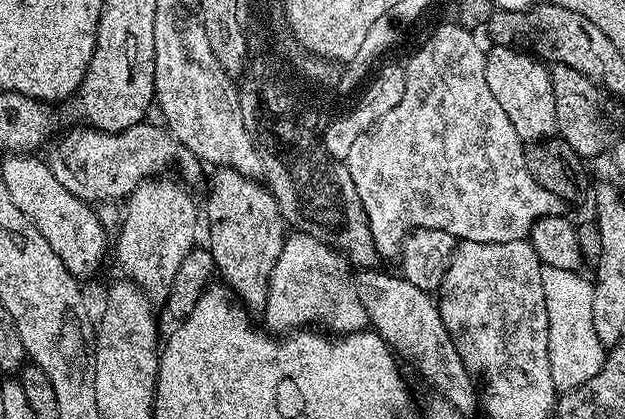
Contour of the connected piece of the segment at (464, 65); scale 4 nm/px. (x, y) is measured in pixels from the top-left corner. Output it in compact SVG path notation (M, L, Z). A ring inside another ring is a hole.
M455 21L450 23L443 23L435 32L430 32L429 38L426 40L423 49L420 49L419 55L415 56L415 60L406 60L405 63L405 94L401 97L401 101L398 105L393 105L393 109L389 109L389 113L385 113L385 117L381 117L371 126L368 131L357 135L357 142L349 149L349 157L345 160L347 168L349 169L349 177L353 177L353 186L357 188L357 197L361 197L361 205L365 209L365 217L369 221L369 233L373 237L373 245L375 246L376 256L380 260L391 259L391 261L398 260L399 250L403 244L403 239L406 235L416 231L418 227L421 229L441 229L445 233L449 233L457 241L465 243L500 243L501 241L517 241L518 239L527 239L530 236L531 230L535 223L541 221L542 218L547 218L550 215L562 216L565 211L565 204L561 197L557 197L557 193L549 193L549 189L541 189L541 185L537 185L537 181L533 181L533 173L529 173L529 165L527 164L527 152L525 150L525 141L517 133L517 129L513 129L513 125L509 122L509 117L505 114L505 109L501 109L501 104L497 102L497 97L493 97L493 93L489 90L489 85L485 81L485 61L487 60L487 51L485 47L482 47L476 37L470 30L464 27L460 27Z

